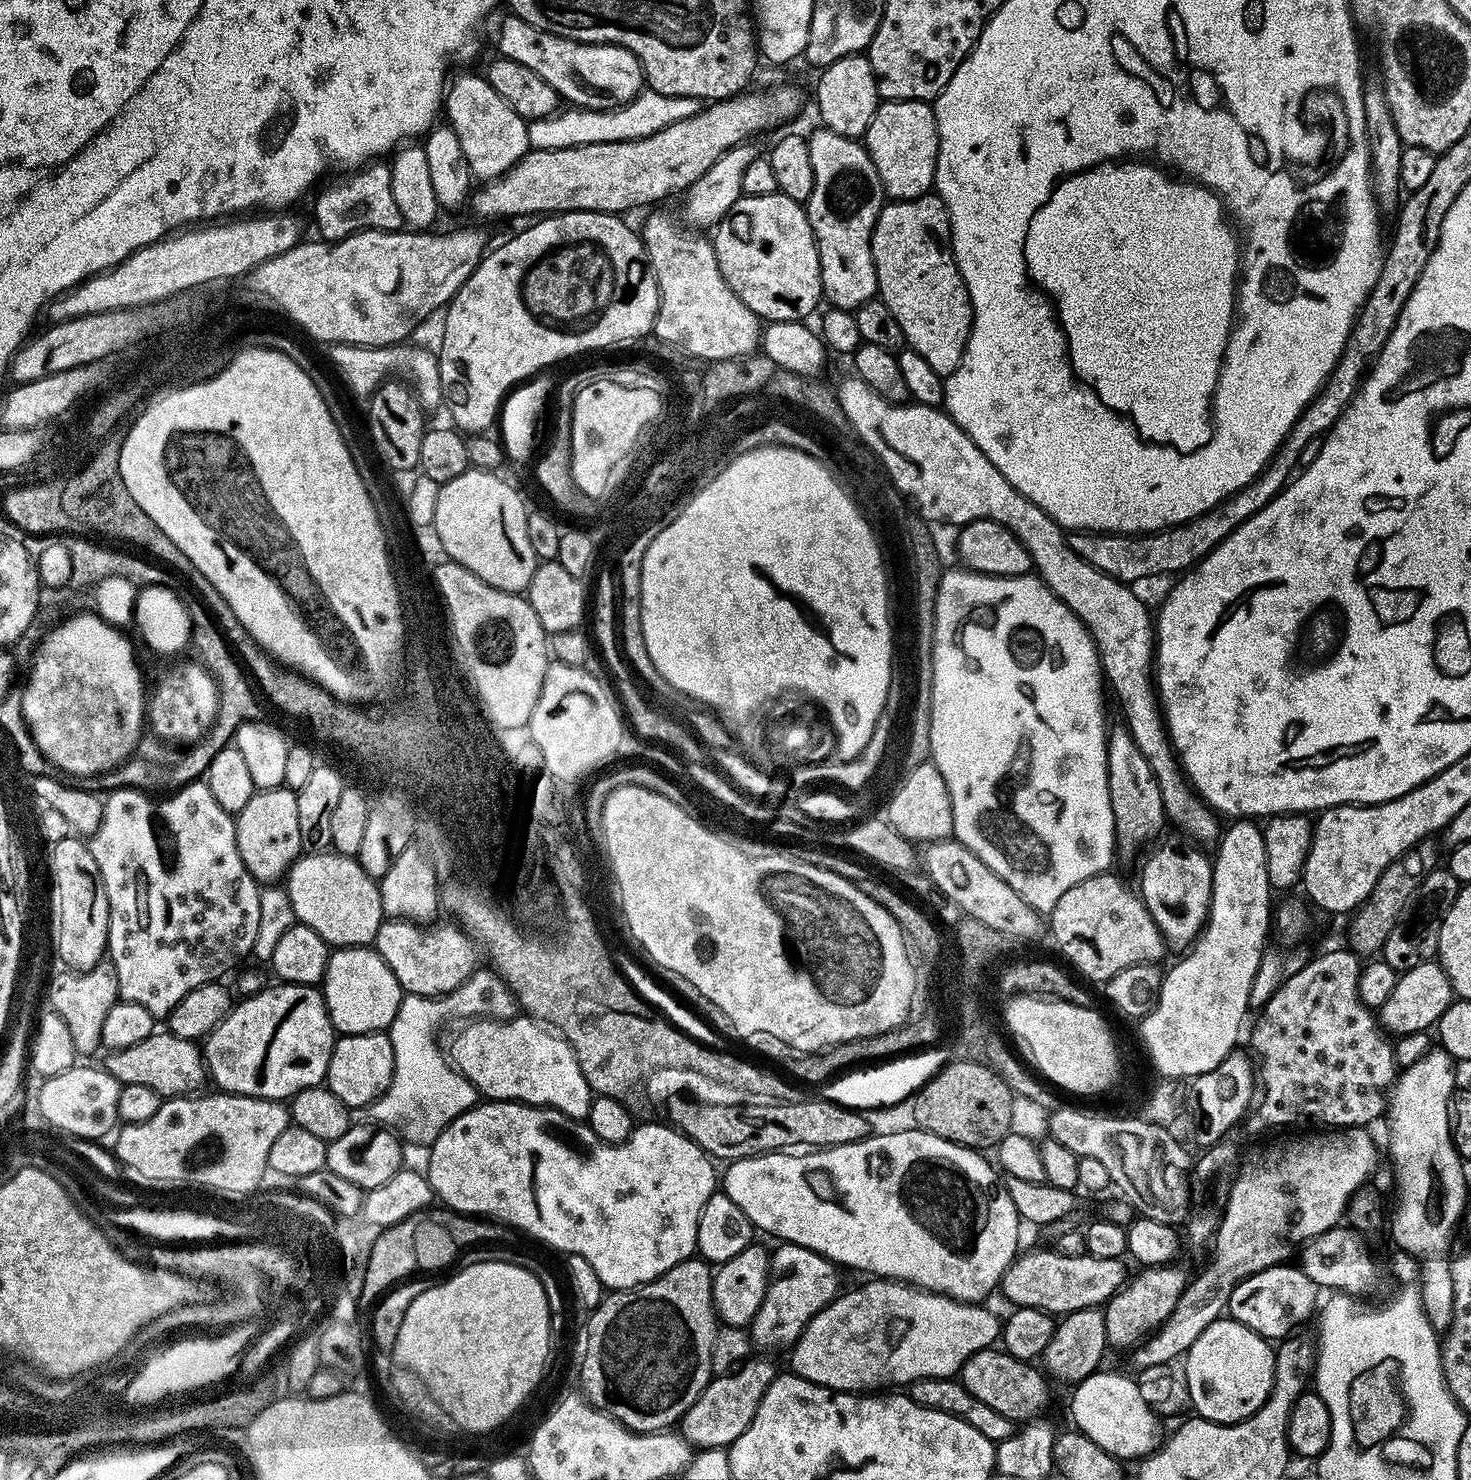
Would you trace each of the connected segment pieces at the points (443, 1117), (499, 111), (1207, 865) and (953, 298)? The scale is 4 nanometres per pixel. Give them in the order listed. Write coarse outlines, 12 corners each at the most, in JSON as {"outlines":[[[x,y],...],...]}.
{"outlines":[[[490,970],[443,998],[405,995],[390,1029],[396,1073],[352,1123],[431,1146],[478,1104],[436,1035],[447,1020],[510,1020]],[[483,75],[447,85],[446,120],[480,182],[532,148]],[[1168,844],[1139,895],[1169,945],[1205,931],[1213,861]],[[938,194],[889,203],[879,299],[945,378],[976,320]]]}

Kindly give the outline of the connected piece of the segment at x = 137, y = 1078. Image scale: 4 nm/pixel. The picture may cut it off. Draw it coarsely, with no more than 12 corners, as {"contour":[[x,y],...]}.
{"contour":[[167,1030],[111,1053],[123,1087],[188,1098],[206,1084],[201,1045]]}

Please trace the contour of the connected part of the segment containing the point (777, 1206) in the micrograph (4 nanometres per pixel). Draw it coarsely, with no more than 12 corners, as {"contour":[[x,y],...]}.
{"contour":[[869,1135],[727,1165],[753,1229],[979,1305],[1022,1221],[979,1151]]}

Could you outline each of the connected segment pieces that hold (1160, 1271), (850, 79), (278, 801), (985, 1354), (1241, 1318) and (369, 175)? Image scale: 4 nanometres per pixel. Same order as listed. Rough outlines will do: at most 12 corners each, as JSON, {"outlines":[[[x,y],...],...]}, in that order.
{"outlines":[[[1141,1271],[1108,1302],[1108,1345],[1133,1349],[1169,1320],[1190,1275]],[[872,61],[823,69],[821,125],[863,141],[882,103]],[[285,786],[235,817],[238,850],[257,884],[301,859],[300,798]],[[1003,1350],[975,1352],[962,1383],[1013,1422],[1048,1404],[1045,1373]],[[1302,1267],[1267,1268],[1232,1289],[1227,1315],[1283,1342],[1322,1304]],[[387,163],[316,200],[325,243],[405,227]]]}

